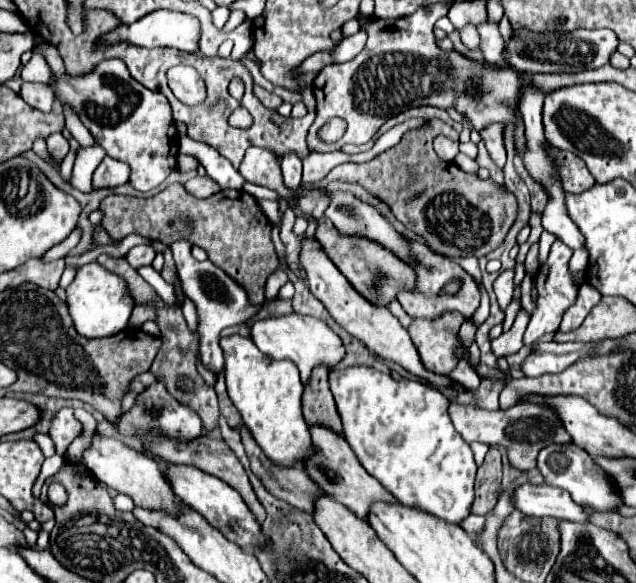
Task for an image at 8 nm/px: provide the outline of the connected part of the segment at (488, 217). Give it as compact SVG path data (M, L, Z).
M431 119L427 129L407 131L403 135L403 139L395 147L387 149L385 153L377 155L375 159L371 159L367 163L341 163L339 167L332 169L318 183L309 184L301 182L301 186L310 190L325 189L335 179L349 181L349 183L359 183L371 195L375 195L377 199L381 199L383 203L387 203L389 209L391 209L391 213L395 215L395 219L399 219L409 231L413 231L415 235L419 235L427 243L427 247L431 251L435 251L439 255L445 255L445 257L455 257L455 259L469 257L469 255L473 255L477 259L485 257L487 253L491 253L493 249L497 249L503 243L505 235L509 233L511 225L515 223L515 219L517 219L517 199L515 199L513 193L499 191L497 185L491 179L479 179L477 175L461 171L455 163L441 161L435 155L433 145L431 145L433 139L439 133L457 133L457 131L451 125L447 125L445 121L441 121L441 119Z

